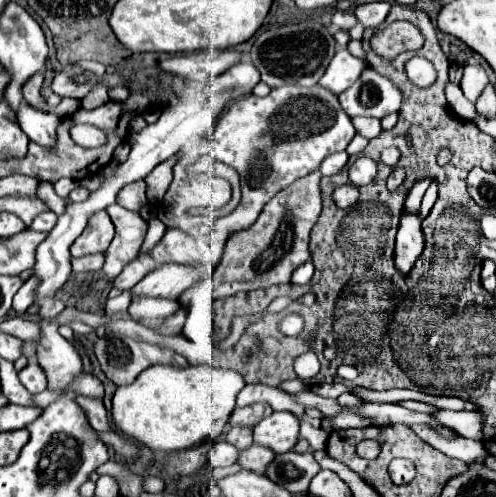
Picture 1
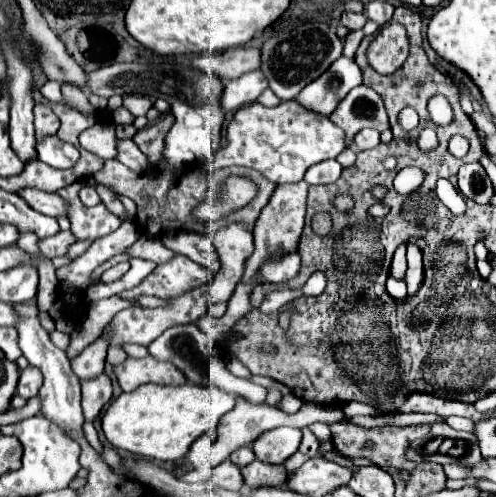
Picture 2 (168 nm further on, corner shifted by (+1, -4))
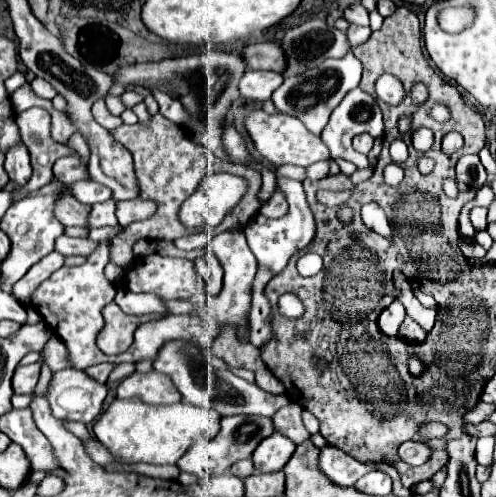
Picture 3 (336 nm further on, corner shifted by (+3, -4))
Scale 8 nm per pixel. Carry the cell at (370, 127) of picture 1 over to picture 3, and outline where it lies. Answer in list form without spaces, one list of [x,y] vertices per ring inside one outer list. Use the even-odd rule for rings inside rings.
[[[359,134],[353,138],[353,148],[361,154],[367,154],[373,148],[373,138],[369,134]]]

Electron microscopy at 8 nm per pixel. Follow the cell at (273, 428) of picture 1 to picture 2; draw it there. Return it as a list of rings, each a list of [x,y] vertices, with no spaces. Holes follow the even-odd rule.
[[[285,426],[261,434],[261,438],[253,442],[253,452],[257,460],[265,464],[283,464],[289,456],[297,452],[299,444],[301,444],[301,430]]]

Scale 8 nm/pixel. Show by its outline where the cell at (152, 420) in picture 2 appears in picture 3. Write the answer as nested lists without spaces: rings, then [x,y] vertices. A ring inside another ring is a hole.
[[[115,398],[93,426],[95,438],[105,444],[113,456],[137,464],[177,464],[197,438],[213,438],[219,432],[219,412],[213,408],[195,408],[181,400],[179,404],[143,404],[139,398]]]

